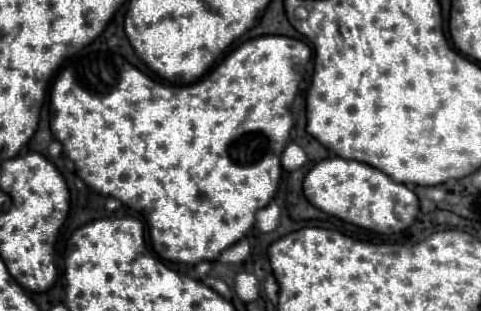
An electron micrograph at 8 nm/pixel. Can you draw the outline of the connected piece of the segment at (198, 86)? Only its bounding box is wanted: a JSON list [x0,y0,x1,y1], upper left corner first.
[49,35,311,265]

